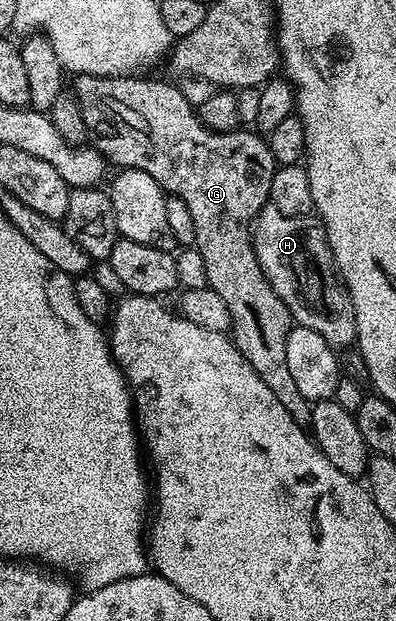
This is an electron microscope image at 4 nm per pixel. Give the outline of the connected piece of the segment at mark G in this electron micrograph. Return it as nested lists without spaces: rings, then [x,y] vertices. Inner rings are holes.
[[[138,74],[79,75],[75,79],[78,81],[72,92],[83,112],[89,143],[111,165],[118,164],[119,169],[139,168],[144,170],[144,174],[152,174],[163,192],[179,196],[186,203],[192,213],[192,223],[196,225],[193,247],[197,248],[200,258],[204,258],[204,266],[208,266],[208,287],[216,290],[228,306],[230,332],[235,346],[252,370],[264,378],[268,390],[284,402],[284,410],[292,414],[294,421],[303,426],[309,425],[311,401],[305,400],[300,390],[296,390],[296,382],[288,371],[288,334],[292,327],[290,311],[284,302],[280,302],[268,278],[264,278],[264,270],[260,270],[250,229],[258,213],[266,207],[272,190],[276,165],[269,143],[254,130],[213,132],[205,128],[195,105],[190,103],[181,87],[178,89],[176,85],[165,84],[162,80],[141,80],[140,77]]]

